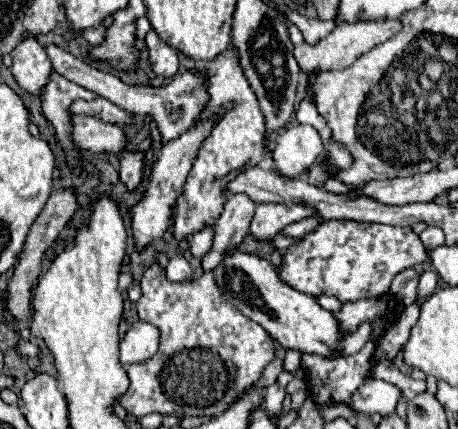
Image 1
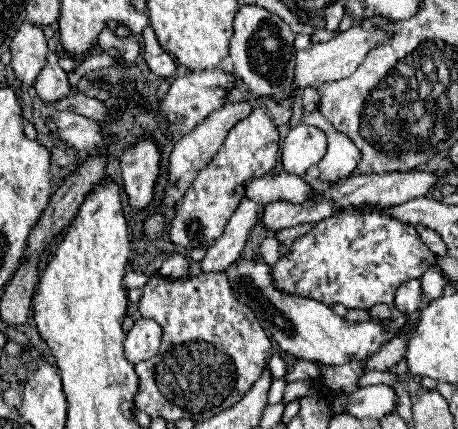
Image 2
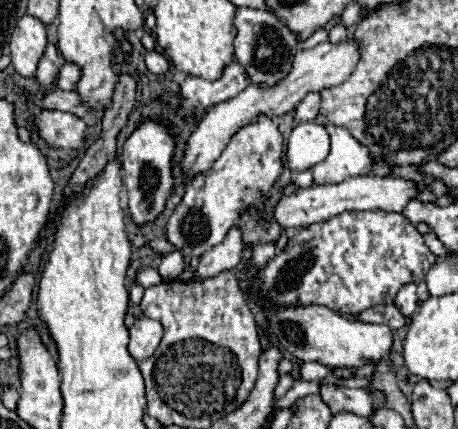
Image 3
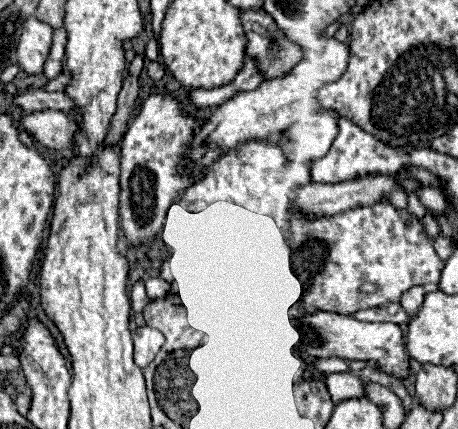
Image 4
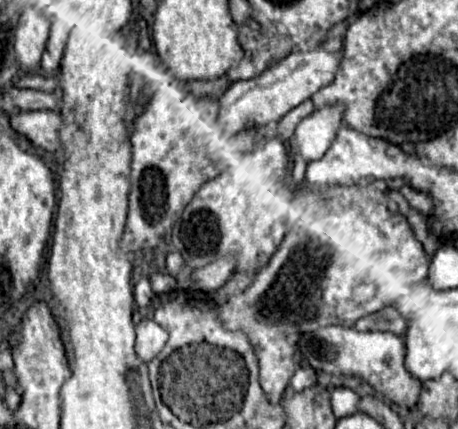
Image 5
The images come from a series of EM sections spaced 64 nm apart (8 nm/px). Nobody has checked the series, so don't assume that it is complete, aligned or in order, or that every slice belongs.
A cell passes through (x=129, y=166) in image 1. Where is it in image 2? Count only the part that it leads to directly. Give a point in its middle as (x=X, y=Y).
(x=140, y=170)

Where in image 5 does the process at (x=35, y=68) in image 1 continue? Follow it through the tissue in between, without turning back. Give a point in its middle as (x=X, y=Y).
(x=31, y=35)

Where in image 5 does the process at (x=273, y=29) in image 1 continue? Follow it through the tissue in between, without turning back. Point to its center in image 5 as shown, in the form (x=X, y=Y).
(x=239, y=6)

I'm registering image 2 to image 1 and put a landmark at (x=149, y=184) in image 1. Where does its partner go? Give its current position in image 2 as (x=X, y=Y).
(x=153, y=190)

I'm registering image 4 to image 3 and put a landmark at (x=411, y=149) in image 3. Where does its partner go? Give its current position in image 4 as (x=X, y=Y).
(x=411, y=137)

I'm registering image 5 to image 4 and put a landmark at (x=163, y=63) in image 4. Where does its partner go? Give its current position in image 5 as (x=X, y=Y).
(x=156, y=53)

